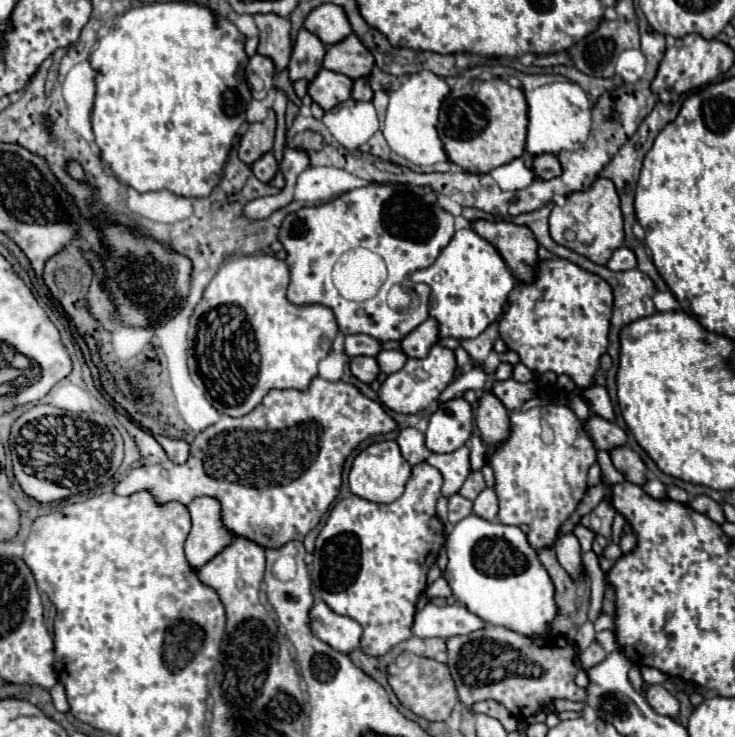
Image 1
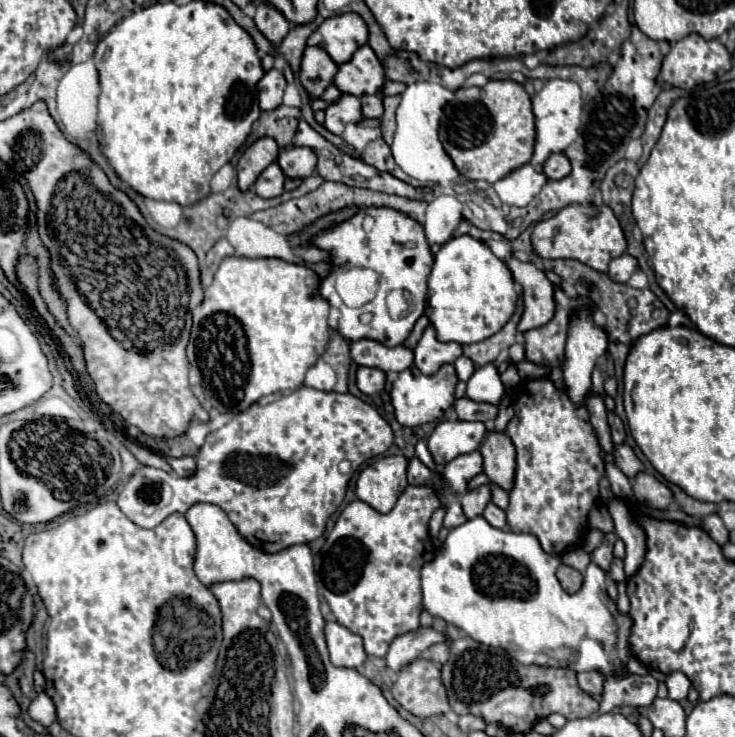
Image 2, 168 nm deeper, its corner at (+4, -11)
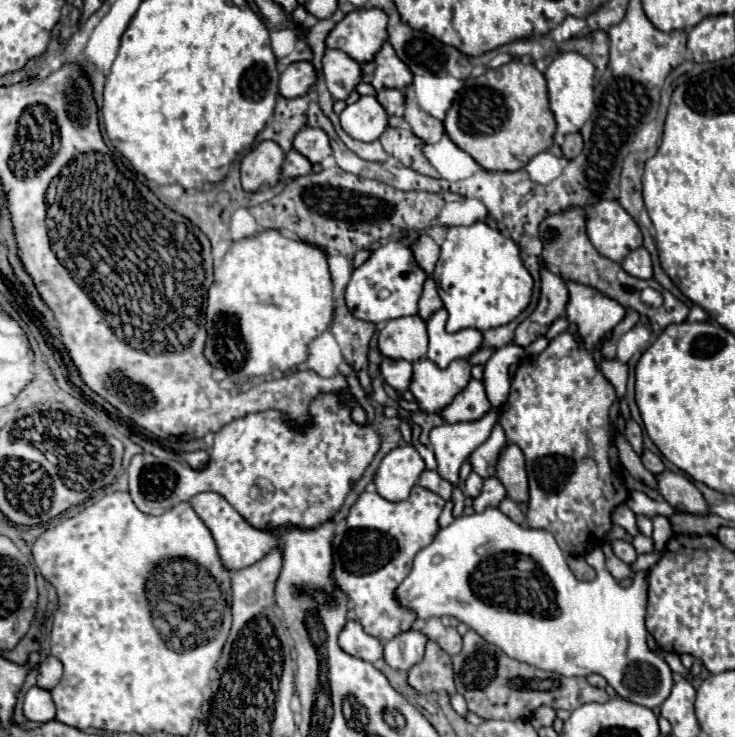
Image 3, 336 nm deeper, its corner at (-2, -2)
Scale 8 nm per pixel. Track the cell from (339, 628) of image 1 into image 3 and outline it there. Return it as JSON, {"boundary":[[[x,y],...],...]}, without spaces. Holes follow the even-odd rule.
{"boundary":[[[356,620],[346,622],[338,636],[338,644],[346,654],[362,658],[366,662],[376,662],[382,658],[382,642],[366,634]]]}

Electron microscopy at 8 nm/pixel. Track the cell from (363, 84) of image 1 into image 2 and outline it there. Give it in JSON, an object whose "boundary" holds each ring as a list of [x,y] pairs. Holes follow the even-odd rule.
{"boundary":[[[362,95],[362,113],[364,117],[370,119],[380,119],[382,117],[382,97],[380,95]]]}

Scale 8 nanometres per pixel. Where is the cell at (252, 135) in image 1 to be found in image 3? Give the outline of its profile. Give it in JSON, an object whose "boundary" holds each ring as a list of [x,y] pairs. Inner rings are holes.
{"boundary":[[[272,140],[260,142],[252,148],[240,166],[240,180],[246,192],[260,190],[260,184],[276,184],[280,180],[280,166],[284,162],[284,150]]]}

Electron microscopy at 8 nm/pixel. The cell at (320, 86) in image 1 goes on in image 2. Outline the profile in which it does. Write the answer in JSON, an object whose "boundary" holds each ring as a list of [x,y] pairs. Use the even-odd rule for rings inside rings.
{"boundary":[[[344,93],[338,103],[328,105],[324,127],[326,127],[330,133],[334,133],[334,135],[342,135],[342,127],[344,127],[346,123],[358,123],[360,119],[362,119],[360,99],[354,97],[354,95]]]}

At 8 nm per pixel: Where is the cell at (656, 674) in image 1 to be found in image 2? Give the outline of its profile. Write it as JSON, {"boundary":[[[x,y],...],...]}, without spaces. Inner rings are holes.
{"boundary":[[[474,517],[460,527],[450,529],[442,549],[426,563],[420,571],[422,605],[432,617],[440,617],[446,623],[462,629],[474,641],[486,647],[500,647],[514,659],[526,665],[538,667],[566,667],[574,673],[580,671],[600,671],[604,675],[604,709],[620,707],[648,707],[656,699],[658,681],[652,675],[632,675],[626,671],[626,661],[632,651],[622,647],[622,655],[616,653],[618,629],[622,625],[622,645],[628,643],[632,619],[618,611],[616,603],[606,593],[606,573],[594,565],[594,577],[588,575],[590,583],[582,591],[570,595],[566,593],[558,579],[558,557],[542,551],[538,537],[528,533],[514,533],[496,529],[486,523],[484,517]]]}

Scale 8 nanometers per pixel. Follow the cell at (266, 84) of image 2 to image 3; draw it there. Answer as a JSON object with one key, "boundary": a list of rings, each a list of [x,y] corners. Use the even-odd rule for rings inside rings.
{"boundary":[[[294,62],[290,64],[278,80],[278,90],[284,98],[298,98],[308,92],[308,88],[314,84],[314,68],[310,62]]]}

